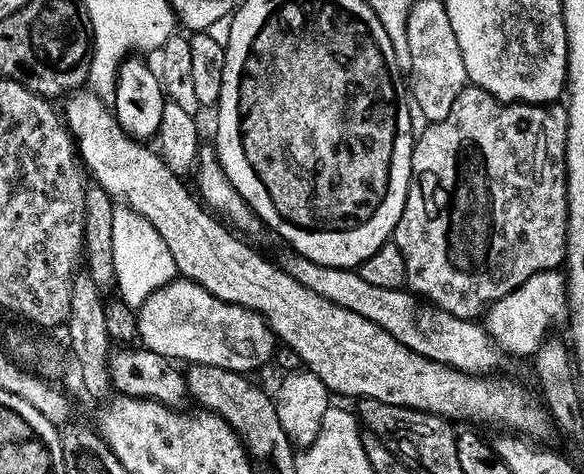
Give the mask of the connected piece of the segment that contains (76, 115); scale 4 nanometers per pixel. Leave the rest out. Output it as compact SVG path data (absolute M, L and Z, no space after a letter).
M91 89L74 91L63 103L62 118L72 133L87 174L96 178L93 179L95 186L102 188L117 204L146 217L146 221L150 221L150 225L158 229L162 241L166 241L166 249L170 249L170 257L174 257L177 272L183 278L202 285L202 289L214 293L214 297L222 301L257 311L268 322L268 327L277 340L283 346L285 343L304 362L301 364L328 386L333 396L356 395L357 400L373 399L386 405L409 407L415 411L441 415L449 421L469 419L472 423L493 423L496 427L504 427L500 429L505 432L519 433L533 441L544 441L548 434L553 434L554 426L548 409L518 380L481 377L479 374L468 374L458 368L426 359L406 345L394 341L394 337L390 337L390 333L386 333L386 329L382 329L374 321L366 321L366 317L358 317L358 313L350 313L350 309L334 305L334 301L326 301L326 297L318 297L314 289L306 289L302 281L294 281L294 277L290 277L283 266L276 264L275 267L266 256L259 255L250 244L243 243L248 241L241 238L235 230L229 229L213 212L207 210L190 187L188 192L185 180L174 174L153 148L151 151L148 145L127 135L118 125L109 104Z

